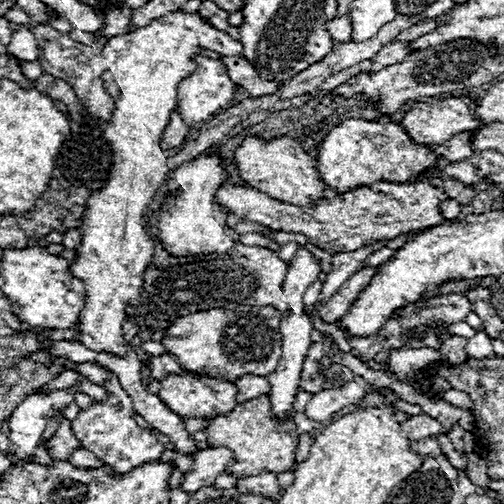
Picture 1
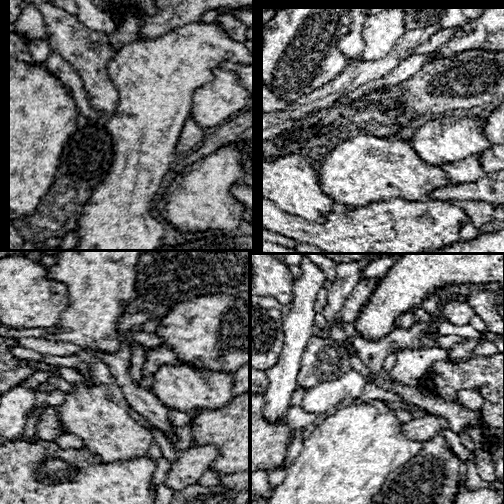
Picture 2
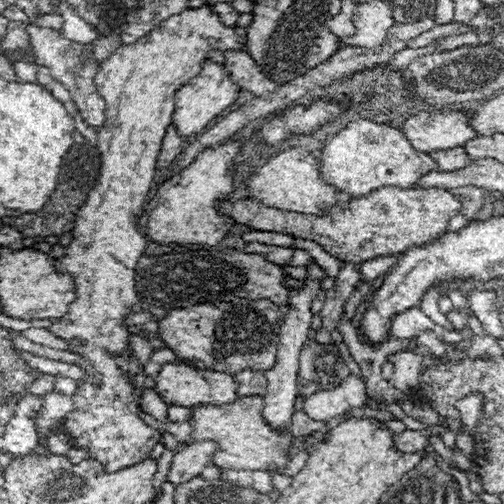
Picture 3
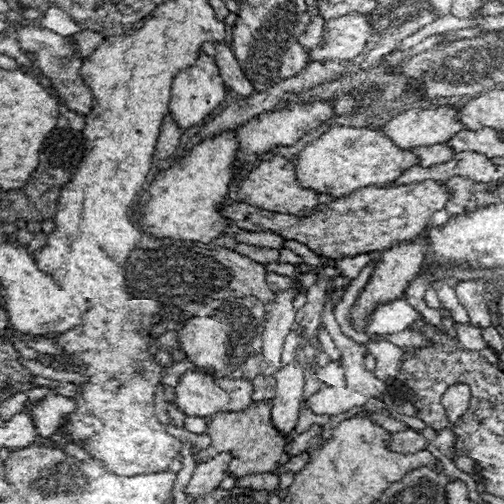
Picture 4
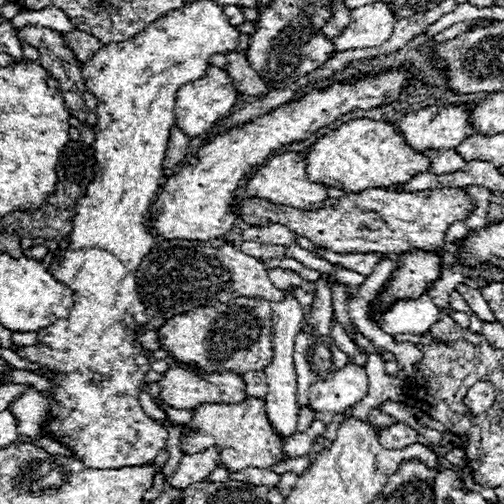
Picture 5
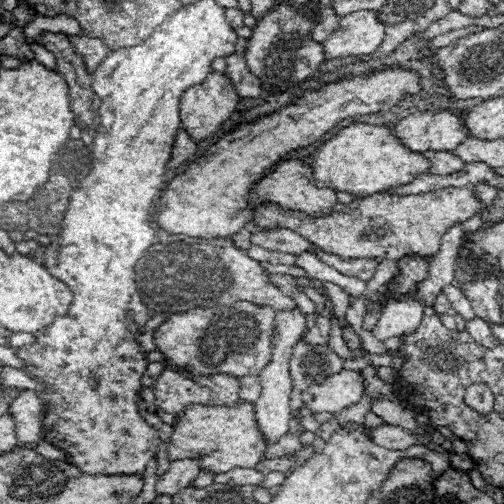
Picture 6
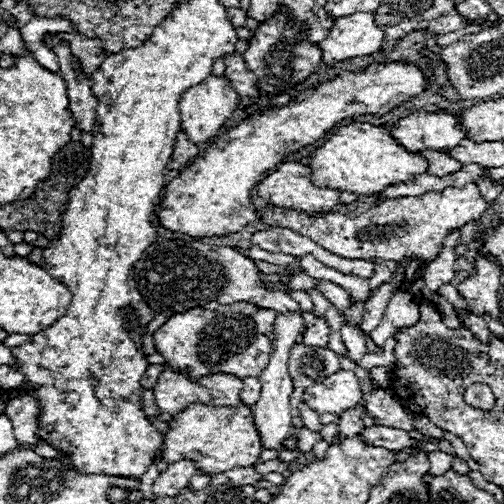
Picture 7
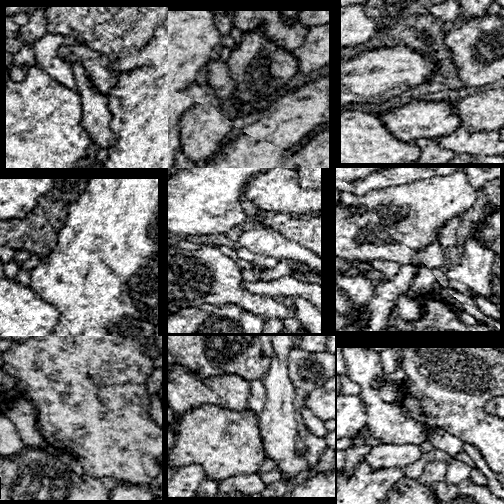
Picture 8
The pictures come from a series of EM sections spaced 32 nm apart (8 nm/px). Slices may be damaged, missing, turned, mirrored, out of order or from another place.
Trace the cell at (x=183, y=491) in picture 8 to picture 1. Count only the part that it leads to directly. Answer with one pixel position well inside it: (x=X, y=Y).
(x=210, y=463)

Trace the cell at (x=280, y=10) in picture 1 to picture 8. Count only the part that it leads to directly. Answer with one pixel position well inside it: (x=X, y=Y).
(x=260, y=68)

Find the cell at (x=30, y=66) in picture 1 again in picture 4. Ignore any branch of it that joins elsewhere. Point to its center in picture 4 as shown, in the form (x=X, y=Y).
(x=5, y=63)

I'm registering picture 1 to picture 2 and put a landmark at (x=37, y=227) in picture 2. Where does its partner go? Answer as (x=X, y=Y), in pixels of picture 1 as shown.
(x=38, y=223)

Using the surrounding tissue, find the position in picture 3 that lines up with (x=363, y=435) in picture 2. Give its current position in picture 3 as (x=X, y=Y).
(x=365, y=447)

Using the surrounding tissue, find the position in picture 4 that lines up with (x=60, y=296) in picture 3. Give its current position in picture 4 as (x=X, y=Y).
(x=73, y=306)

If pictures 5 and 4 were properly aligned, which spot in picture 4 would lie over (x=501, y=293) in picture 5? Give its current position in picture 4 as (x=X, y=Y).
(x=474, y=289)

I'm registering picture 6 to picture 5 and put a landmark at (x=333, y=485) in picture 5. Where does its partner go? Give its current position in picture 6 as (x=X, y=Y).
(x=324, y=482)

